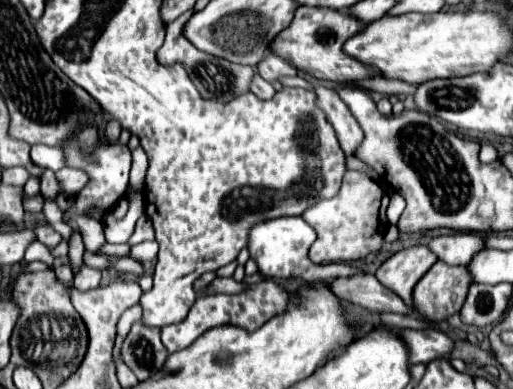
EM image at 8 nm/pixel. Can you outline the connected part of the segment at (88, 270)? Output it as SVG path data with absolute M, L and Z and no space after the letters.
M83 264L81 270L75 275L74 286L81 291L95 289L99 286L101 280L101 271Z

